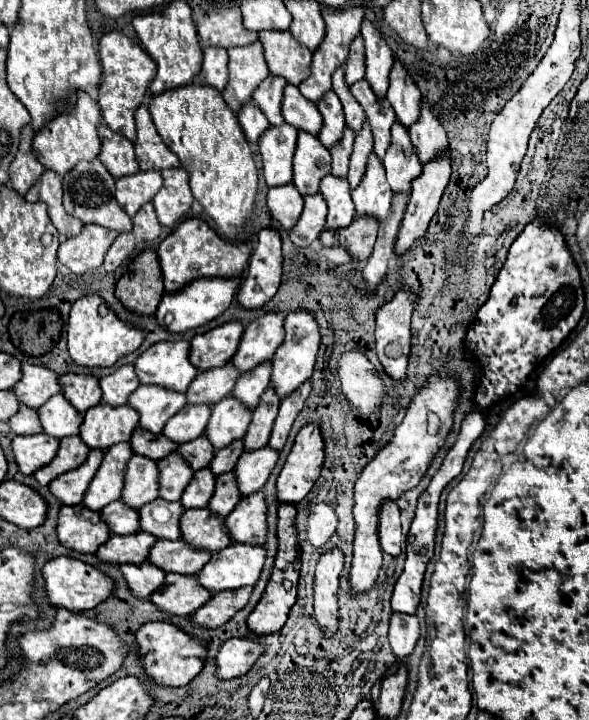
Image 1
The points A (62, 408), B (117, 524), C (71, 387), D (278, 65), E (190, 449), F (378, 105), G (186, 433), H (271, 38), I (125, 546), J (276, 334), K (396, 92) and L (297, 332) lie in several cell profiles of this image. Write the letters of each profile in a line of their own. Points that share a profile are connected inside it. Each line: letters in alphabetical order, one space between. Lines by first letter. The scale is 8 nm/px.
A
B
C
D H
E
F
G
I
J
K
L

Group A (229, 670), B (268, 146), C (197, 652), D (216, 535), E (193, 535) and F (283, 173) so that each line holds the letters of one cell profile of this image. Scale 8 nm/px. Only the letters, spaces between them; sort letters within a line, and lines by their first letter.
A
B F
C
D E

